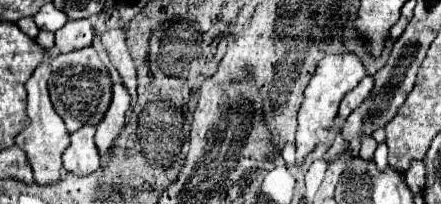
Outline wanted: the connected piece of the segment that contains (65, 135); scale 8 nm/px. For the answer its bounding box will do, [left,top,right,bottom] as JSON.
[16,53,70,185]

